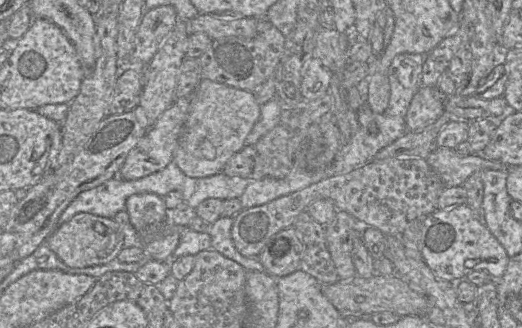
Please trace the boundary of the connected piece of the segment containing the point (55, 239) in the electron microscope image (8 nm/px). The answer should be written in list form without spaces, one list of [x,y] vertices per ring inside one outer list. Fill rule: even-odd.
[[[78,213],[57,227],[47,238],[46,243],[67,266],[85,268],[107,264],[117,258],[124,248],[124,234],[113,218],[90,213]]]

